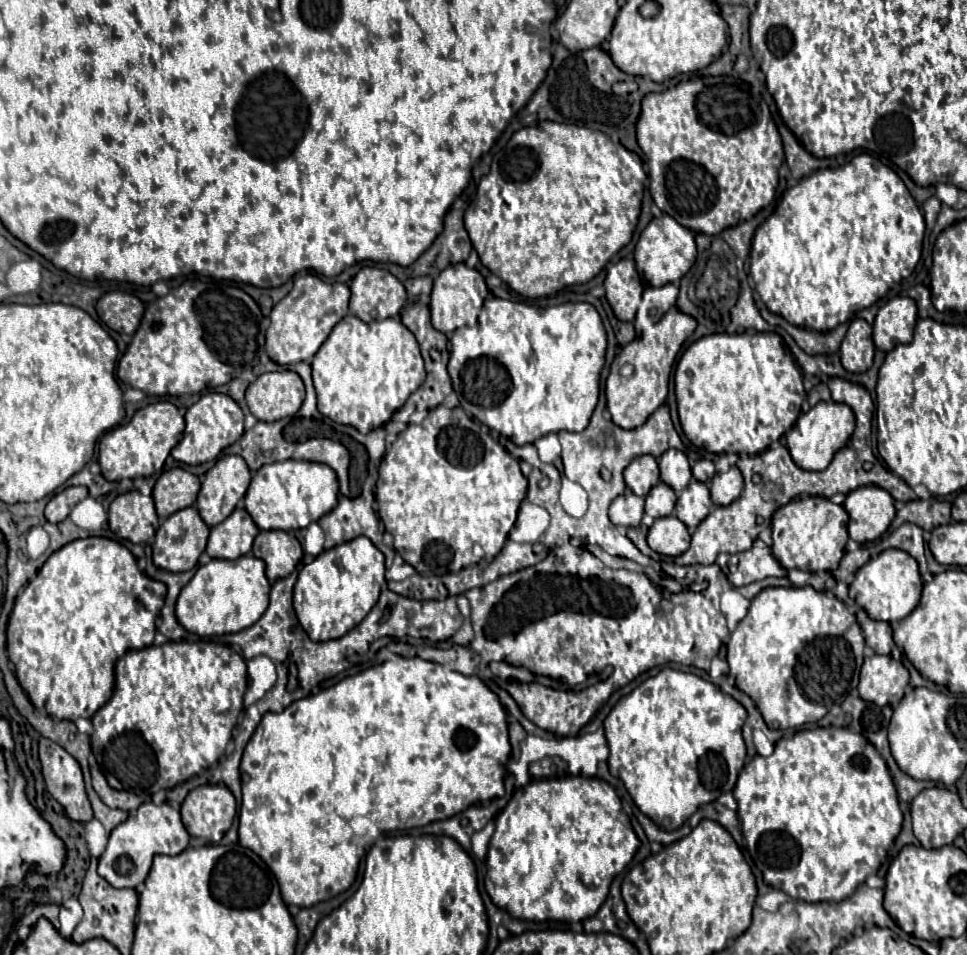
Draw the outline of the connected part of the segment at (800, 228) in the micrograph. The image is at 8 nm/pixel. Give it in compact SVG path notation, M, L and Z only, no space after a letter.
M859 154L845 166L839 166L839 168L833 168L833 170L827 168L827 170L819 170L811 176L805 176L797 186L793 186L791 190L787 190L783 194L775 212L755 230L753 244L751 244L751 278L755 282L757 294L761 296L761 300L765 302L765 306L773 314L783 316L789 324L799 326L799 328L807 328L807 330L815 330L815 332L829 332L837 324L847 322L855 312L875 304L879 298L883 298L887 294L887 290L895 282L901 282L903 278L907 278L913 272L913 268L917 266L917 262L921 258L923 234L925 234L923 214L921 214L917 202L913 200L913 196L909 194L909 190L905 188L905 184L901 182L901 178L889 166L881 164L877 158L873 158L869 154Z

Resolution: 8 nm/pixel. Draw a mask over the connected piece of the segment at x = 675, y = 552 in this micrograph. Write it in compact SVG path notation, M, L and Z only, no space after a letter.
M665 516L655 520L653 528L649 530L647 542L657 554L675 558L689 548L691 534L687 526L681 520L677 520L677 516Z

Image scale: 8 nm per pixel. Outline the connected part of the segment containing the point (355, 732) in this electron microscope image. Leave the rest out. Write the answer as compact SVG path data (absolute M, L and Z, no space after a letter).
M393 656L391 660L371 666L355 676L349 676L341 680L339 684L323 689L315 695L295 700L289 708L285 708L279 714L267 712L263 716L261 724L251 736L241 758L243 802L239 810L239 844L257 852L257 856L261 856L265 864L269 864L269 870L277 876L285 905L295 904L286 905L295 922L295 916L299 914L301 908L313 908L315 904L329 902L329 898L345 892L355 882L361 858L365 858L366 864L367 850L371 848L375 840L374 844L377 844L379 840L385 838L386 833L383 833L385 830L393 832L393 830L409 830L409 828L425 826L429 822L455 816L457 812L463 812L465 808L477 802L504 796L504 778L509 754L511 754L511 746L509 746L509 734L507 734L507 714L497 694L493 694L477 676L463 676L455 670L448 670L437 662L423 660L419 656L413 658Z

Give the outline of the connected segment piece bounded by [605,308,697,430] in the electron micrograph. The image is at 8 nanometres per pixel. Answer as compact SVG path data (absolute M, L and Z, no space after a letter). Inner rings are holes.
M671 308L647 334L635 338L621 352L615 356L609 376L605 380L605 396L607 396L607 410L611 420L625 430L633 430L641 426L667 398L669 376L675 364L675 358L683 346L683 342L693 334L697 322L683 314L677 308Z

